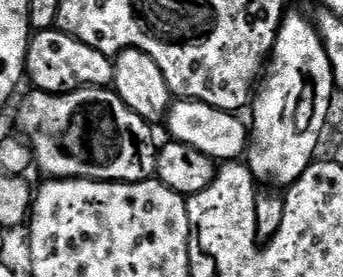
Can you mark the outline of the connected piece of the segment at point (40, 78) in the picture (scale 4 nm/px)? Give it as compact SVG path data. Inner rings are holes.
M37 31L29 38L26 79L32 82L35 90L61 95L67 91L77 91L79 87L111 88L115 77L116 68L109 56L98 53L98 49L90 49L90 45L70 37L65 31Z

